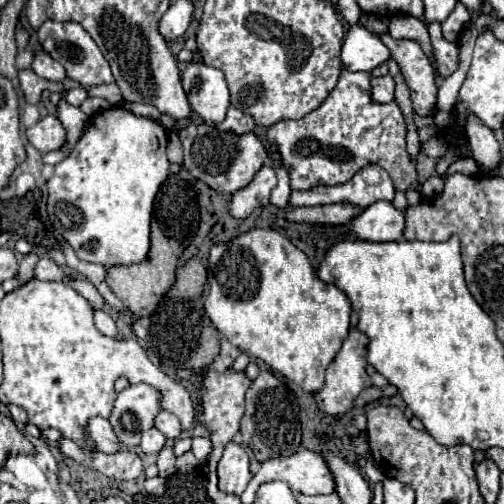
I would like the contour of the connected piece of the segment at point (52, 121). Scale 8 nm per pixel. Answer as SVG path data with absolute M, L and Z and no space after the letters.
M44 116L42 120L38 120L34 126L26 130L26 138L36 150L50 152L62 148L66 140L66 132L56 116Z

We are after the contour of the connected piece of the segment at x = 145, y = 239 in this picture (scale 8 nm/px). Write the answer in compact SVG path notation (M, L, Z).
M108 108L90 116L84 136L76 148L54 166L54 176L48 180L48 218L80 260L110 268L118 264L136 264L148 256L152 204L170 166L166 144L168 134L162 124L134 116L124 108Z

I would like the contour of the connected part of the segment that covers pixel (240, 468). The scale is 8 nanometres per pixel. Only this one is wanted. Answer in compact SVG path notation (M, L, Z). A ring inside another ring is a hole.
M228 442L224 454L218 462L218 488L224 494L240 496L250 482L252 474L248 470L248 454L236 442Z

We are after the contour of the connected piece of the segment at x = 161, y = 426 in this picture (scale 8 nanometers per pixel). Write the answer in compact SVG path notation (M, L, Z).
M162 410L162 412L156 416L154 426L156 426L156 428L158 428L166 438L170 438L170 440L180 438L180 434L182 434L180 420L178 420L174 414L170 414L168 410Z

